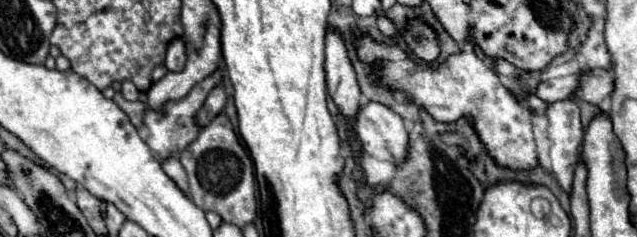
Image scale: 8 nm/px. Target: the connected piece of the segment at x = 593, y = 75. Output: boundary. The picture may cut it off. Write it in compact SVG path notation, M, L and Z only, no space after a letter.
M594 68L580 76L580 92L576 92L576 98L598 106L612 94L612 88L614 82L610 72L604 68Z

